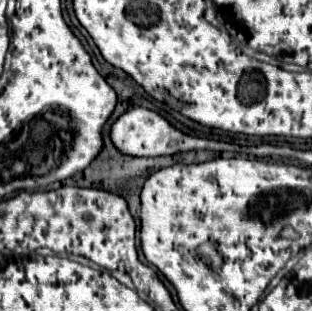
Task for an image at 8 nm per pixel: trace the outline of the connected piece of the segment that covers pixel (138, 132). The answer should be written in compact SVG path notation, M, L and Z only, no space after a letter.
M134 107L126 111L122 117L118 117L112 127L110 127L110 139L114 147L132 157L156 157L156 155L176 155L176 153L186 153L194 149L210 149L210 151L226 151L226 143L220 141L210 141L210 139L200 139L192 135L184 135L178 129L174 129L164 117L158 113L144 109L144 107Z

